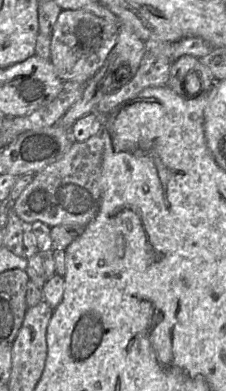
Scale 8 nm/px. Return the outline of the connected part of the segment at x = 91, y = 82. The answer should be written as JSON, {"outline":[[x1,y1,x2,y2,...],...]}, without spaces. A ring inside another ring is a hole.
{"outline":[[126,26,119,27,118,38,115,46,108,54,103,65,87,80,81,98,76,101,62,116,59,125,70,131,71,126,79,118,94,112,95,106,99,101,120,89,123,85,129,82,137,71,144,54,144,41,139,39]]}

